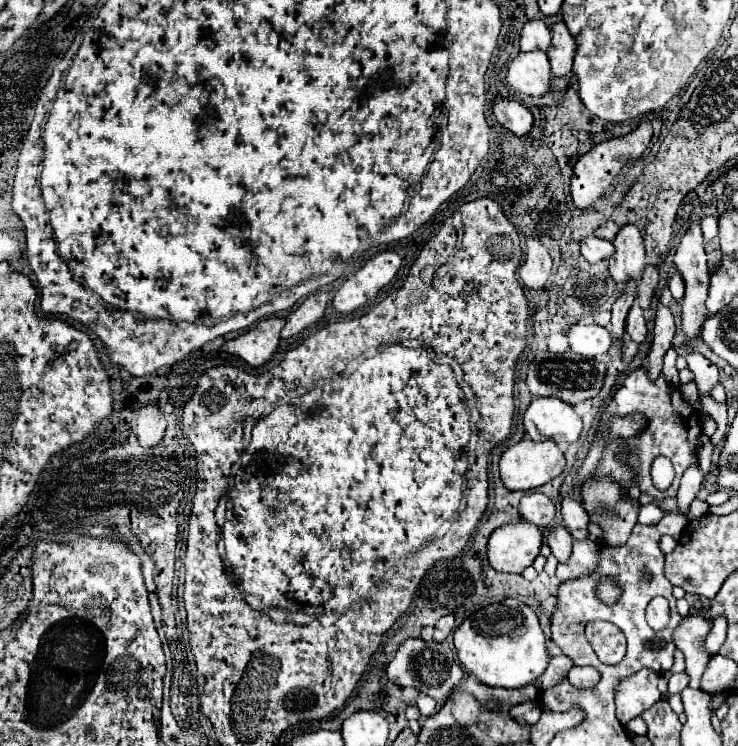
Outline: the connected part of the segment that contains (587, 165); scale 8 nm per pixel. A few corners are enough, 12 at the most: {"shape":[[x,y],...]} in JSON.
{"shape":[[652,124],[604,140],[580,156],[570,180],[586,208],[650,144]]}

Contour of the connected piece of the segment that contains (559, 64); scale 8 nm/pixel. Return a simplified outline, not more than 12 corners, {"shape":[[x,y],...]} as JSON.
{"shape":[[564,22],[552,26],[548,60],[554,76],[572,72],[574,38]]}

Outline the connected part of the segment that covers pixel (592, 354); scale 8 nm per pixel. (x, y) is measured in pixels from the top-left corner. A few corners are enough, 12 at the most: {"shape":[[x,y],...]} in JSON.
{"shape":[[574,324],[568,344],[584,358],[608,352],[612,336],[596,324]]}

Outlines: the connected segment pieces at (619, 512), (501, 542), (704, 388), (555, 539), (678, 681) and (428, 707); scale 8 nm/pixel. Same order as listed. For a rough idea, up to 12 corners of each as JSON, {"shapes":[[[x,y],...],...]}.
{"shapes":[[[612,482],[580,486],[580,502],[604,532],[624,544],[638,522],[638,502]],[[520,520],[496,528],[488,562],[496,572],[524,572],[542,532]],[[688,352],[700,396],[720,380],[718,368],[700,352]],[[564,524],[548,532],[548,546],[558,562],[566,562],[572,536]],[[686,672],[672,674],[668,682],[670,694],[680,694],[688,686]],[[418,696],[418,710],[422,718],[436,712],[436,700]]]}

